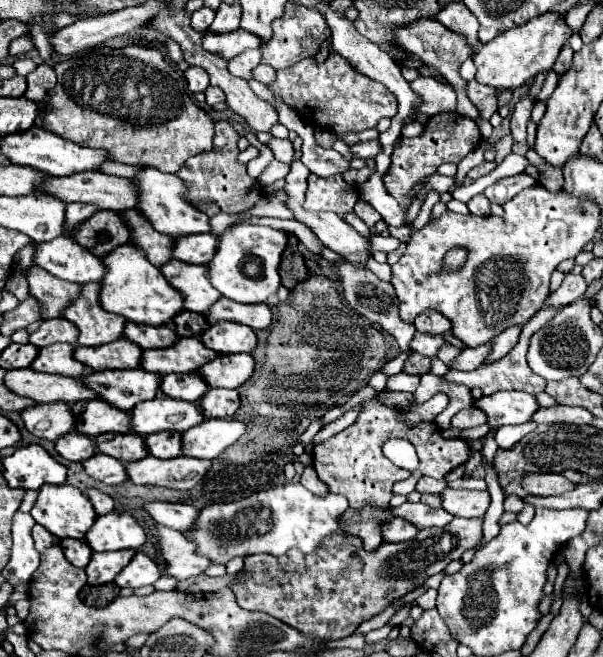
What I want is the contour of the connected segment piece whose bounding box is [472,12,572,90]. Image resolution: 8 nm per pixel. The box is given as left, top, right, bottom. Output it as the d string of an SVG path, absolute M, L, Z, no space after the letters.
M548 12L538 18L532 18L524 26L516 26L512 30L506 30L506 34L498 34L488 44L482 44L480 50L472 56L476 64L476 82L494 86L494 88L520 88L524 82L532 76L536 76L542 70L550 70L560 48L568 42L572 36L570 28L566 26L564 18L560 14Z

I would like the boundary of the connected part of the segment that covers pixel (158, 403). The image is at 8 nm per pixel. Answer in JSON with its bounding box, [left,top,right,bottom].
[130,396,204,436]

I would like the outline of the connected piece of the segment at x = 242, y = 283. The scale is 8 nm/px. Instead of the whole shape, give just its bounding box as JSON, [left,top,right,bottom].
[206,222,288,304]

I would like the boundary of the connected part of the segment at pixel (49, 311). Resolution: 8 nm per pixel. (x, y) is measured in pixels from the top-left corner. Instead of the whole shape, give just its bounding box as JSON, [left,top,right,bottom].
[26,266,80,320]

